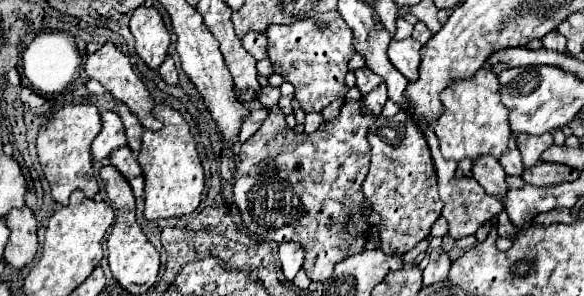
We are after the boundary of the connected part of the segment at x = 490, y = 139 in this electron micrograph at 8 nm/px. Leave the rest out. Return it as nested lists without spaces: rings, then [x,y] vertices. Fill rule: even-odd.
[[[481,68],[473,78],[455,82],[441,94],[445,106],[441,118],[435,122],[435,134],[439,138],[441,154],[445,160],[477,160],[485,154],[499,158],[507,150],[511,136],[509,130],[509,108],[501,104],[497,76],[489,68]]]

